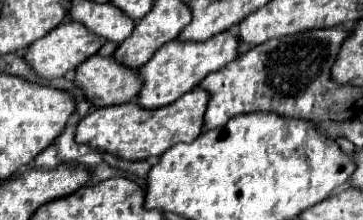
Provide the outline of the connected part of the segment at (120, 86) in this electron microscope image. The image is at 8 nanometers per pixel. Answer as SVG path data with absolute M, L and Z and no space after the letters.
M93 55L75 69L75 85L85 93L87 101L93 107L111 107L111 105L121 105L133 101L137 95L137 71L131 71L111 57L99 57Z

